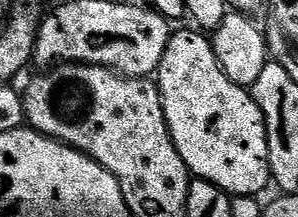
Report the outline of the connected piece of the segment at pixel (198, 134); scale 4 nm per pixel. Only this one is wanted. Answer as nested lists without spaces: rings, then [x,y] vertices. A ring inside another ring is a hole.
[[[176,31],[165,50],[163,60],[159,63],[157,83],[159,92],[163,95],[163,113],[167,119],[167,129],[192,177],[208,180],[232,198],[258,197],[259,192],[268,188],[273,180],[267,145],[267,124],[263,121],[263,111],[259,109],[246,87],[235,84],[223,72],[223,64],[215,57],[210,42],[205,38],[207,36],[202,31],[194,31]],[[181,44],[186,60],[193,65],[177,64]]]

